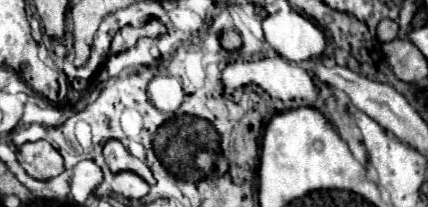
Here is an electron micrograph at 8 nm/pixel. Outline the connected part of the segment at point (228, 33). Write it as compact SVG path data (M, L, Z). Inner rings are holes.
M223 30L221 32L221 46L229 52L239 50L242 45L241 36L235 30Z

